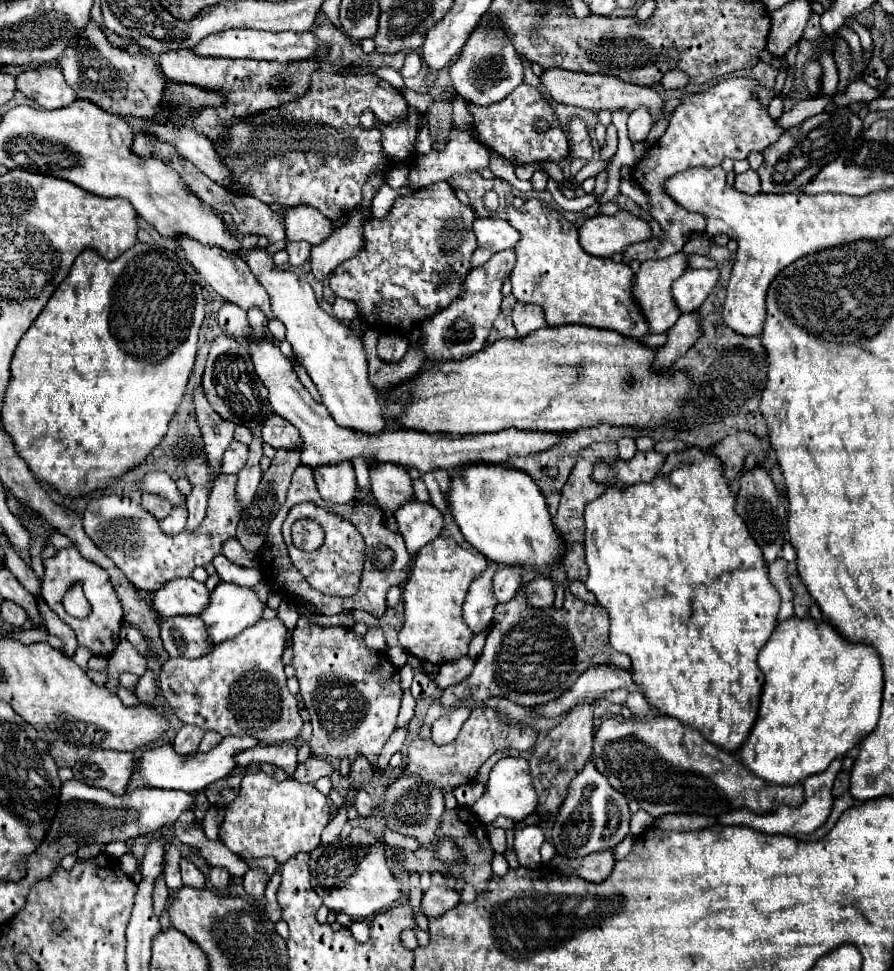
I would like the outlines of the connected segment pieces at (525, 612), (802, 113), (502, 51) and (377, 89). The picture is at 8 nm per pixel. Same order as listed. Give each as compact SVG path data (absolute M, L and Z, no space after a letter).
M519 588L513 600L505 604L497 604L485 648L481 656L475 660L473 672L463 682L445 688L439 702L443 708L449 710L449 708L457 708L459 702L463 700L473 700L477 704L483 704L491 696L491 698L507 698L515 704L529 708L529 706L545 704L561 696L565 690L571 688L571 684L575 684L575 680L585 672L585 668L593 664L615 664L615 666L631 668L629 656L617 652L609 644L609 614L605 612L605 608L601 608L599 604L587 604L567 592L565 604L561 610L553 610L553 608L537 610L537 608L527 606L523 588Z
M817 96L817 98L811 98L811 100L799 100L797 104L793 104L791 110L781 114L779 124L783 128L791 128L793 124L801 124L805 118L811 118L813 114L823 112L825 106L830 103L833 103L831 96Z
M489 24L487 28L475 28L471 32L459 60L449 68L449 78L455 92L465 98L465 102L489 108L523 82L523 64L503 30L495 28L495 24Z
M323 70L313 72L309 92L301 94L299 100L291 100L281 104L281 108L271 108L231 122L229 132L221 138L221 142L217 142L217 154L229 168L233 180L227 190L237 196L249 194L263 202L275 202L281 206L281 216L285 210L299 204L313 206L323 216L333 220L347 216L361 204L361 188L365 180L377 172L383 172L389 164L381 146L381 130L363 130L359 126L359 114L367 108L371 108L381 122L395 122L405 118L407 102L399 90L377 78L373 72L359 76L337 76Z

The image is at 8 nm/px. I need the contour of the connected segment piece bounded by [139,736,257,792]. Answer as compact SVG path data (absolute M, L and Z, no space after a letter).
M227 736L223 738L223 742L213 748L211 752L203 754L203 752L195 752L189 756L181 756L179 752L173 752L173 744L161 744L155 748L147 748L141 752L139 758L139 774L145 780L147 786L153 788L167 788L167 790L185 790L185 792L195 792L195 790L203 790L205 786L209 786L211 782L227 776L233 768L235 768L235 754L247 748L253 748L257 744L255 738L239 738L239 736Z

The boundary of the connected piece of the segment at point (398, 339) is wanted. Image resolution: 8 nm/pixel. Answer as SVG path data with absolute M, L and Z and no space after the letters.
M381 334L377 342L377 354L385 362L399 362L409 350L409 338L403 334Z

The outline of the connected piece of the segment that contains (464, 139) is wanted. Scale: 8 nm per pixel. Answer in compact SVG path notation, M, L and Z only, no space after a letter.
M451 128L449 146L445 146L445 150L441 150L441 152L431 150L429 154L423 154L415 160L415 164L411 168L411 174L409 174L407 186L413 188L413 190L421 190L421 188L427 188L431 184L451 180L453 176L467 176L467 174L473 174L473 172L481 174L481 170L485 170L487 166L489 166L489 154L485 152L485 146L475 142L465 132L459 132L459 130Z

